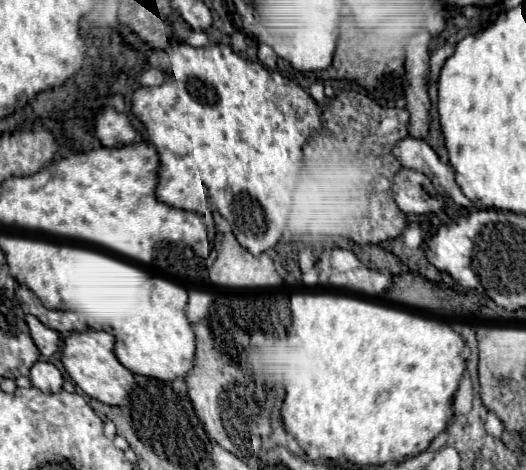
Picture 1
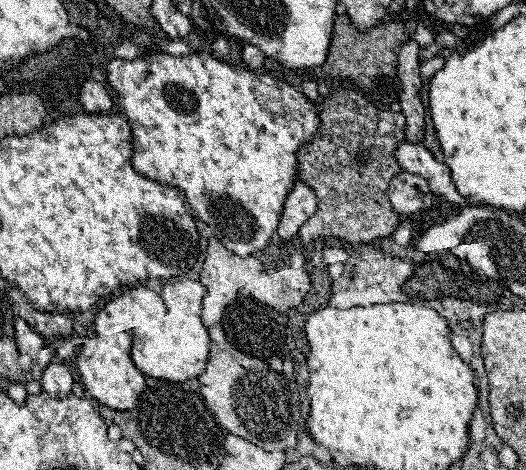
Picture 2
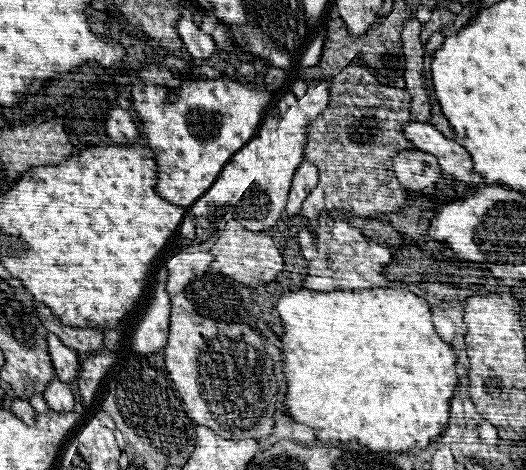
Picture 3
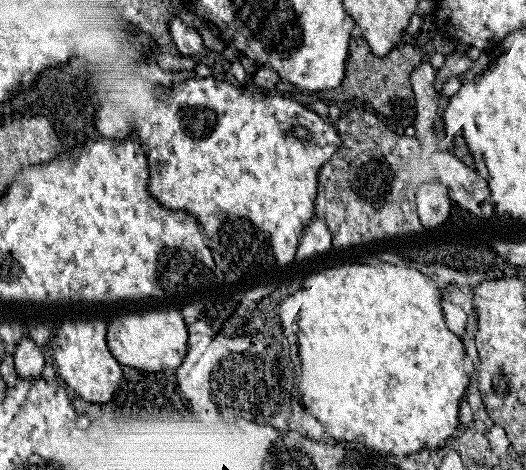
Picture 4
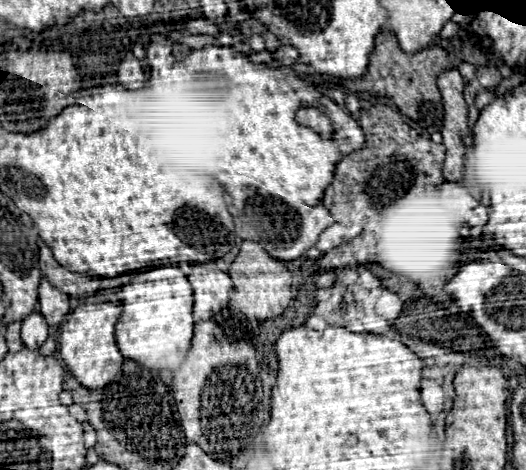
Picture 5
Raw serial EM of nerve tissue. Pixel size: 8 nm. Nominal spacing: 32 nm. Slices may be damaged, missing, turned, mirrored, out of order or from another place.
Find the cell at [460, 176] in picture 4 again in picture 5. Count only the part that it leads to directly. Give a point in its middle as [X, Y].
[465, 212]

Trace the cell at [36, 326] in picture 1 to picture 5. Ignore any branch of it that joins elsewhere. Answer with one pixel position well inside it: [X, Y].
[56, 304]

